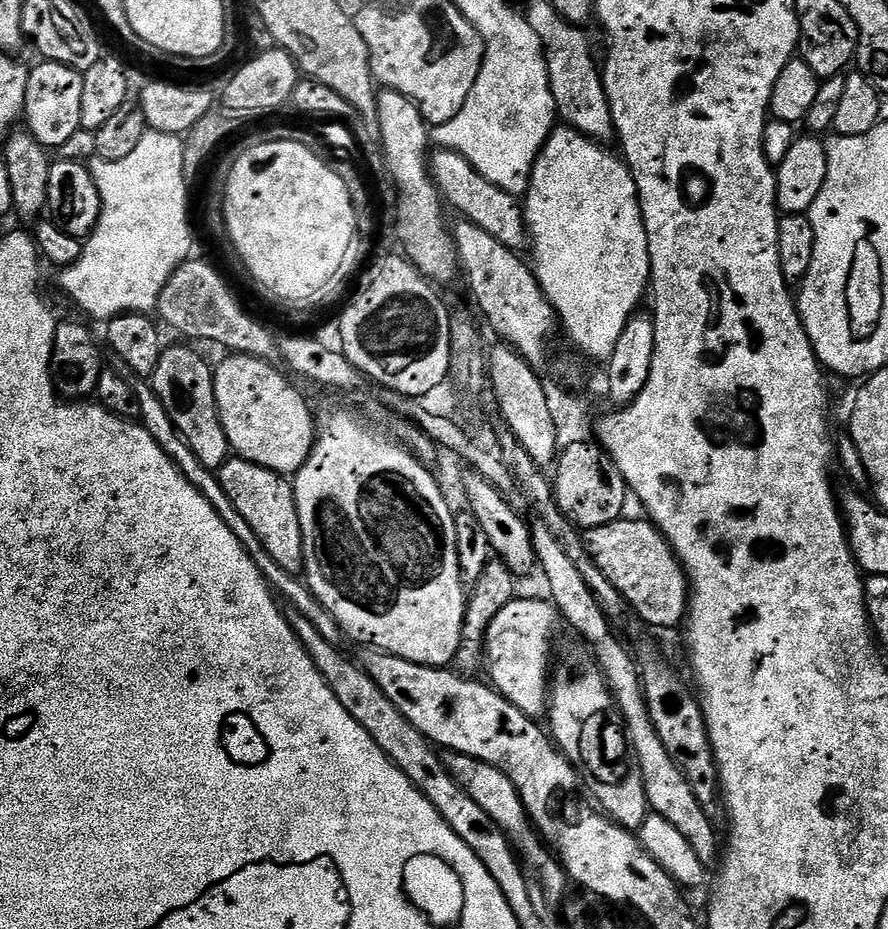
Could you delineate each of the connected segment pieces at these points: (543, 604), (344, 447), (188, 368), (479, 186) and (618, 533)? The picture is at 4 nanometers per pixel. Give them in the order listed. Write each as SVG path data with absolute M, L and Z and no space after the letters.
M523 598L512 600L505 608L498 610L494 622L488 627L486 641L486 669L488 668L489 674L492 675L491 687L533 718L540 718L540 715L543 712L545 715L546 712L546 701L550 696L550 661L554 656L552 635L556 632L556 620L558 621L555 607L547 599L544 600L523 600Z
M344 404L326 405L321 412L318 412L315 421L316 444L312 447L308 461L294 476L296 505L300 511L300 525L304 535L304 572L308 587L350 639L357 640L360 644L368 644L364 646L377 652L389 652L391 656L406 658L406 662L414 662L431 668L451 665L460 649L460 639L464 629L466 587L460 577L456 517L454 509L452 510L448 505L448 500L440 489L441 481L437 479L434 472L432 477L431 470L426 465L419 464L406 449L399 448L394 441L387 440L386 437L364 428L363 422Z
M168 346L160 356L158 370L150 377L150 383L190 450L198 454L198 460L213 470L224 465L230 459L230 449L216 405L213 365L208 365L192 348Z
M448 148L433 151L430 156L430 171L433 181L440 190L440 195L449 209L457 208L461 217L467 218L471 223L478 225L486 234L490 234L506 248L520 250L526 244L526 225L524 222L524 209L521 201L504 192L498 186L486 182L466 162L466 158Z
M621 518L591 529L586 536L588 555L592 557L598 568L606 574L608 581L624 595L629 609L635 612L645 625L656 629L662 627L663 624L676 624L679 620L681 623L685 619L686 609L690 603L690 581L685 573L684 565L680 562L680 557L676 555L672 543L652 523L651 519L628 519Z

